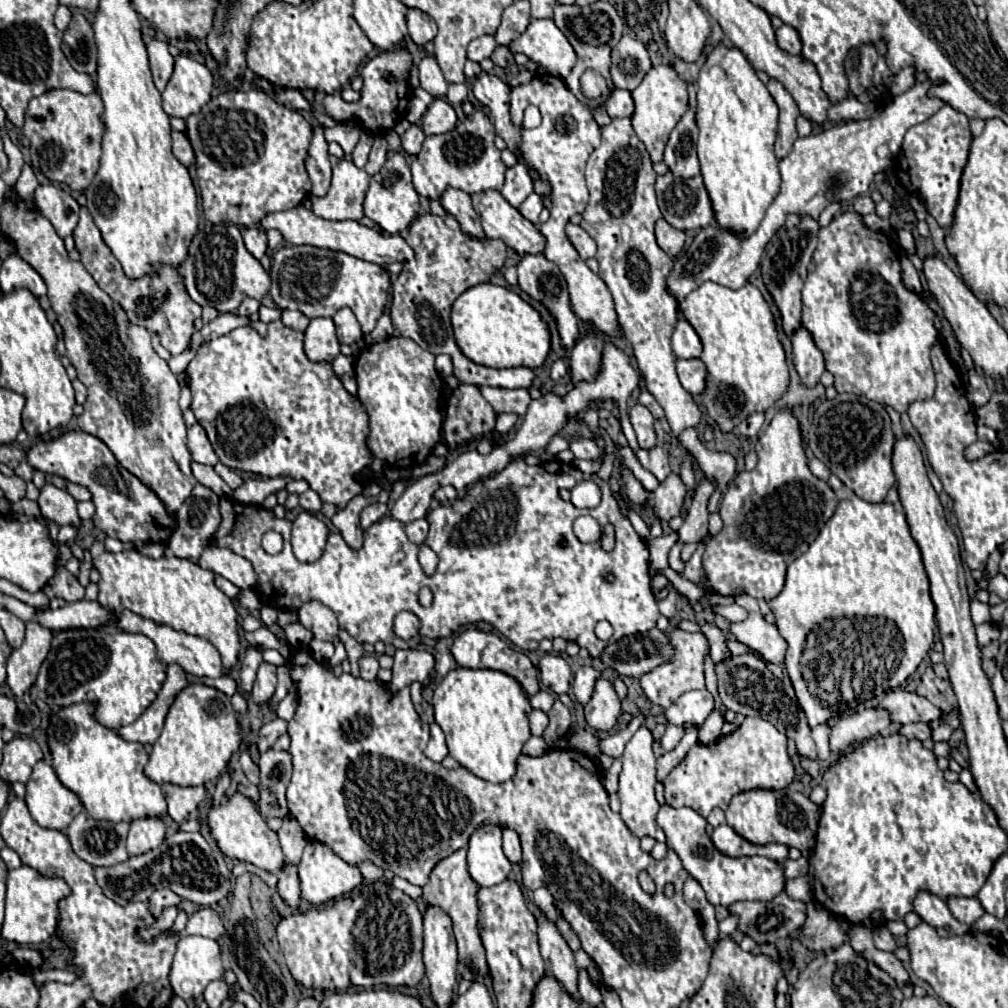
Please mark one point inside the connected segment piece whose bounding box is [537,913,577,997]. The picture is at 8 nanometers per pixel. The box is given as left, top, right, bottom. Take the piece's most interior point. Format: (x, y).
(559, 961)

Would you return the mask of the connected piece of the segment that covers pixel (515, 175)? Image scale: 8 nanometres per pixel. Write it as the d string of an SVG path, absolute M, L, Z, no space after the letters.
M515 163L505 171L505 185L501 189L501 195L513 205L519 207L531 193L533 193L533 181L529 177L529 171L521 165Z

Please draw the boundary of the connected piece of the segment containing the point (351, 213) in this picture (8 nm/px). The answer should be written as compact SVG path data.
M339 161L333 167L333 181L329 193L325 197L311 197L313 213L331 221L353 219L359 221L363 217L363 199L369 187L369 175L365 169L355 167L353 161Z

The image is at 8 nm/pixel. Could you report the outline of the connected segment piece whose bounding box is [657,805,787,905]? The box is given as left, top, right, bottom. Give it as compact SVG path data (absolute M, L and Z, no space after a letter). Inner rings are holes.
M663 805L657 813L657 823L667 835L667 847L671 847L681 857L685 871L701 883L711 905L731 905L735 901L771 901L785 889L787 879L779 861L761 855L737 859L723 857L723 853L711 845L711 839L705 833L707 821L697 811Z

